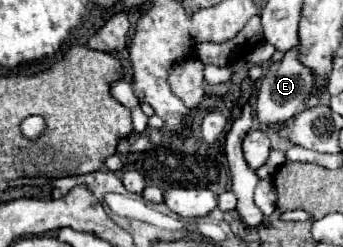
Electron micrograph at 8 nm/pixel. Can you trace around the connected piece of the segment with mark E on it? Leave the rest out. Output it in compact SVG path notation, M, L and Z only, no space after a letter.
M297 48L289 50L285 58L281 62L273 62L263 76L263 84L259 88L255 109L257 120L267 126L283 124L285 120L293 118L297 112L301 112L307 106L307 100L311 98L313 88L315 88L315 76L311 74L309 68L305 68L299 62Z

